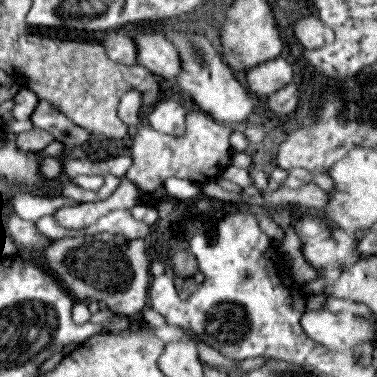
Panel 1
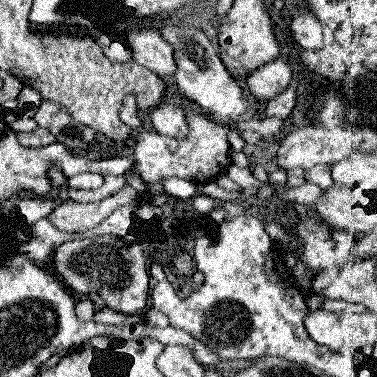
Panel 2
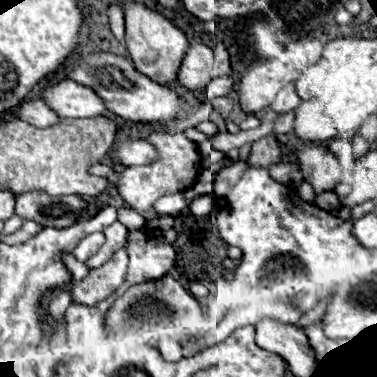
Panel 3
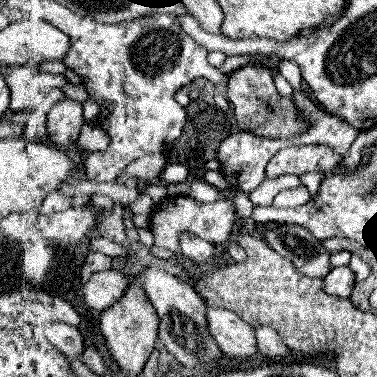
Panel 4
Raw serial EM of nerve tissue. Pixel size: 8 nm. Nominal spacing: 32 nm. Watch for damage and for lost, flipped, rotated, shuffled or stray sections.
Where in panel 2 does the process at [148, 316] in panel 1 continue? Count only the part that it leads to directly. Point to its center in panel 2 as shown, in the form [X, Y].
[156, 318]

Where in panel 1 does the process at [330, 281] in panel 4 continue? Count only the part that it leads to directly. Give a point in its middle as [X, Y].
[26, 102]

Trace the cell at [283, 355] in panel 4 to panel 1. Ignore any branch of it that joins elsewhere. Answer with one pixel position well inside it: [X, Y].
[120, 48]

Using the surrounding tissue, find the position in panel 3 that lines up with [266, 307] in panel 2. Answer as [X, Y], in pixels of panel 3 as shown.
[308, 242]

